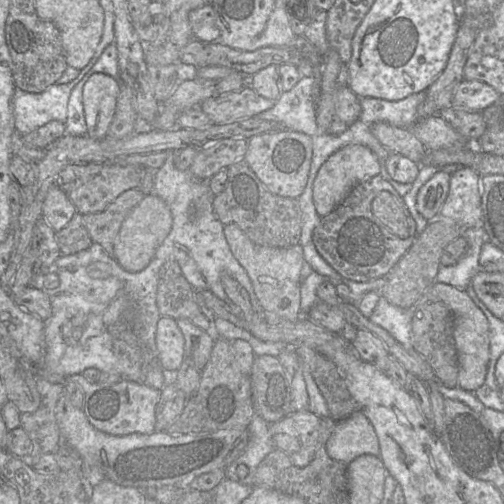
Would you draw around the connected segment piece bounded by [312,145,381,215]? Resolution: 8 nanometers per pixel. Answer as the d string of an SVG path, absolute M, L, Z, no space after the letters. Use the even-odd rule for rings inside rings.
M349 145L332 154L317 171L312 184L312 199L316 213L328 215L358 183L379 175L380 163L375 153L361 145Z

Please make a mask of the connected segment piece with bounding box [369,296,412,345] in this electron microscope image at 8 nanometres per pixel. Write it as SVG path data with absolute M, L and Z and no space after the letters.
M381 296L369 319L387 330L397 342L402 345L410 345L411 310L399 308Z

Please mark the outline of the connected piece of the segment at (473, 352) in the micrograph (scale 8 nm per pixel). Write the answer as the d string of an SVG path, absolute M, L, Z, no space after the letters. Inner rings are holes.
M439 282L433 284L431 289L452 313L452 335L459 367L457 387L466 391L475 391L485 383L489 371L490 339L488 319L482 309L470 297L467 289L455 288Z

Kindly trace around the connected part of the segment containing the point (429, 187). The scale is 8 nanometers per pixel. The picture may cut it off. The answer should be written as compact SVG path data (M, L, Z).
M454 168L440 169L419 189L416 209L427 220L439 215L449 193L453 170Z

